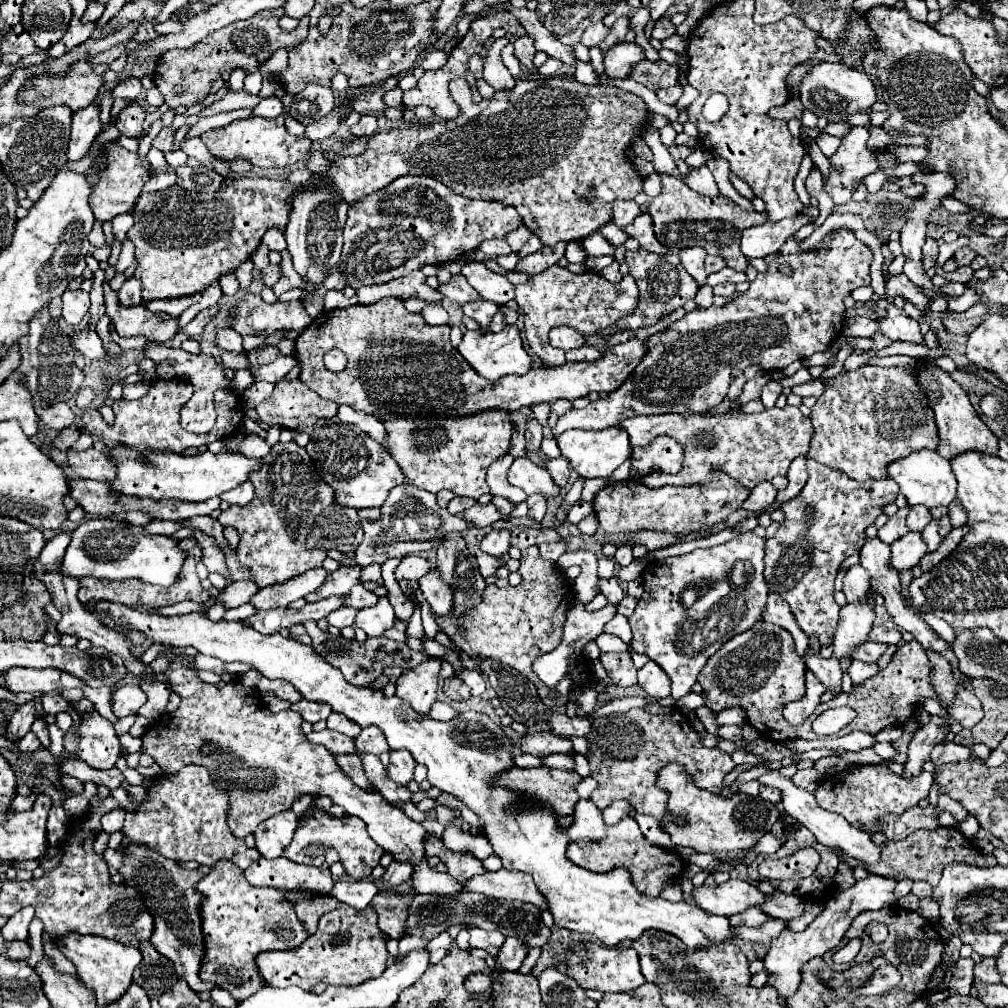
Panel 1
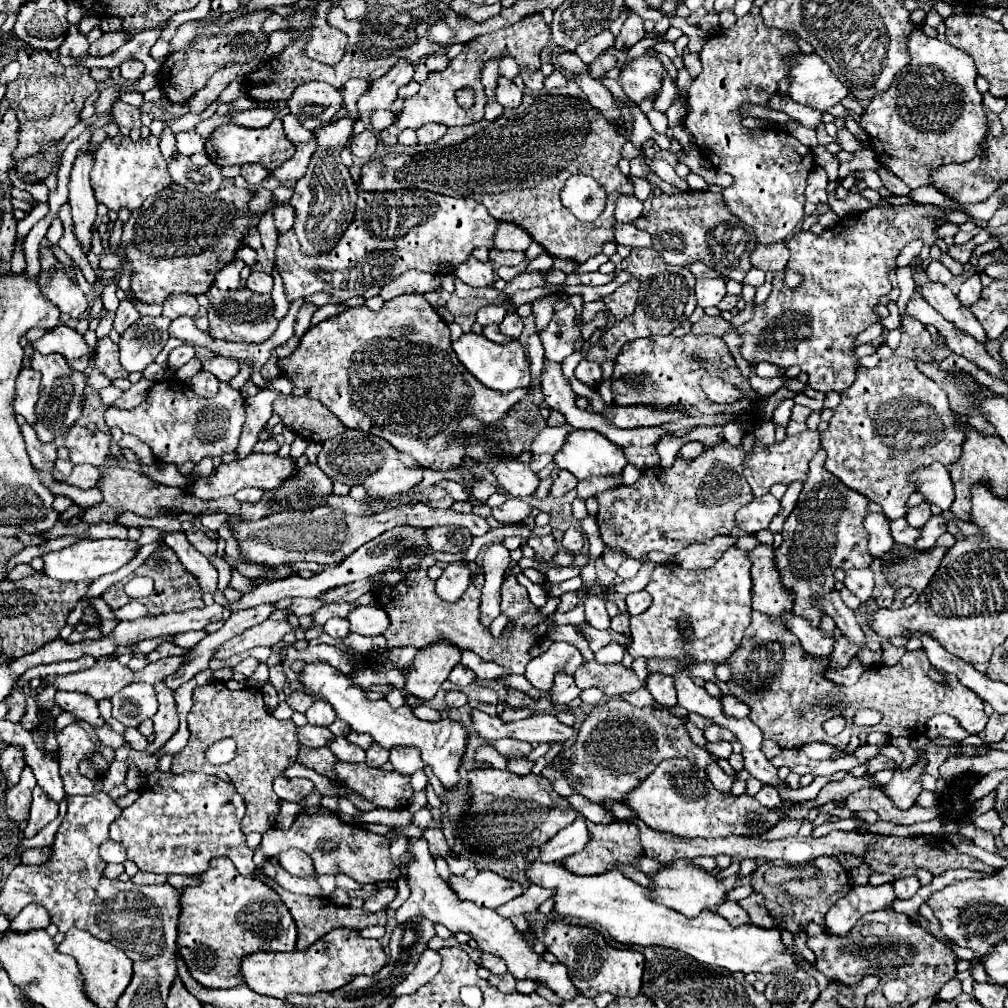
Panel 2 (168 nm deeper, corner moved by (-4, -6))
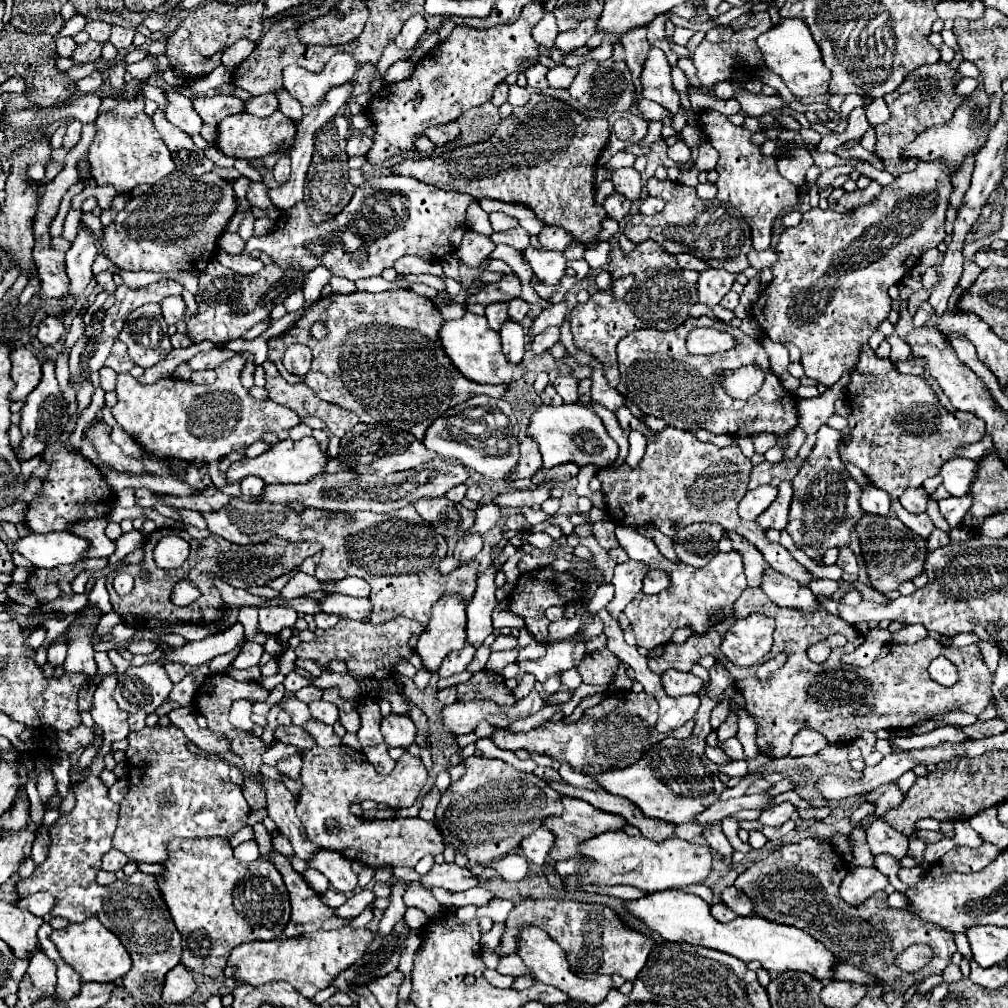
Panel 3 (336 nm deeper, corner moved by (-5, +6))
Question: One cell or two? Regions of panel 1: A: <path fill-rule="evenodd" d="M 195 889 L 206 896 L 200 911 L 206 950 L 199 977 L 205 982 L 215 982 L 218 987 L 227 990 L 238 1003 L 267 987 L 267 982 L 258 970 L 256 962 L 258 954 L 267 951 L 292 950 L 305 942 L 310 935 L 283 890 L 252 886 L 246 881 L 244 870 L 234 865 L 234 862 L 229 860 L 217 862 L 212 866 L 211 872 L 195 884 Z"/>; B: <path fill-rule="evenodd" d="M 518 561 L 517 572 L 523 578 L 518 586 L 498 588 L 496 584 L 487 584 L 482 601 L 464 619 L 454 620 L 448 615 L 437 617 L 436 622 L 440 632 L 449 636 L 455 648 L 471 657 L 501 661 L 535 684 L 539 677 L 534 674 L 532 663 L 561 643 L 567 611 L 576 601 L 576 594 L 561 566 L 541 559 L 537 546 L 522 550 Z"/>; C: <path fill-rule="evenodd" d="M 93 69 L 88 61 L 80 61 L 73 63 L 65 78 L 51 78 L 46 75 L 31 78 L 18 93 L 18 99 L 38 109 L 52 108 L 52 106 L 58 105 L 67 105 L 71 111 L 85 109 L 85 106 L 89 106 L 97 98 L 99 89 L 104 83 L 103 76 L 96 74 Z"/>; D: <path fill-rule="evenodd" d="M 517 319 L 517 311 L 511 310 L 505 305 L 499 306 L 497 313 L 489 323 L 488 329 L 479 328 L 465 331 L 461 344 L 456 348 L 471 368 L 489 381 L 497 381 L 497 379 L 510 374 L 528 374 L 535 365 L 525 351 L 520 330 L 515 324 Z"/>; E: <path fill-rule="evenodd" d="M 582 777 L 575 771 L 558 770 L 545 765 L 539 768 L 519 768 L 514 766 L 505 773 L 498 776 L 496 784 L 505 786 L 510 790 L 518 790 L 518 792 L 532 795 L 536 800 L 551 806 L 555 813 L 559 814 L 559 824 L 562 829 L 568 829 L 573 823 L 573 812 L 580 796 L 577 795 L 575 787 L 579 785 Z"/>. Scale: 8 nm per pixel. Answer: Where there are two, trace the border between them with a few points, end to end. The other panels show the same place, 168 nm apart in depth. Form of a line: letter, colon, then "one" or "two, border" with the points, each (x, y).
A: one
B: one
C: one
D: two, border (514, 324), (508, 324), (497, 332), (487, 329)
E: one

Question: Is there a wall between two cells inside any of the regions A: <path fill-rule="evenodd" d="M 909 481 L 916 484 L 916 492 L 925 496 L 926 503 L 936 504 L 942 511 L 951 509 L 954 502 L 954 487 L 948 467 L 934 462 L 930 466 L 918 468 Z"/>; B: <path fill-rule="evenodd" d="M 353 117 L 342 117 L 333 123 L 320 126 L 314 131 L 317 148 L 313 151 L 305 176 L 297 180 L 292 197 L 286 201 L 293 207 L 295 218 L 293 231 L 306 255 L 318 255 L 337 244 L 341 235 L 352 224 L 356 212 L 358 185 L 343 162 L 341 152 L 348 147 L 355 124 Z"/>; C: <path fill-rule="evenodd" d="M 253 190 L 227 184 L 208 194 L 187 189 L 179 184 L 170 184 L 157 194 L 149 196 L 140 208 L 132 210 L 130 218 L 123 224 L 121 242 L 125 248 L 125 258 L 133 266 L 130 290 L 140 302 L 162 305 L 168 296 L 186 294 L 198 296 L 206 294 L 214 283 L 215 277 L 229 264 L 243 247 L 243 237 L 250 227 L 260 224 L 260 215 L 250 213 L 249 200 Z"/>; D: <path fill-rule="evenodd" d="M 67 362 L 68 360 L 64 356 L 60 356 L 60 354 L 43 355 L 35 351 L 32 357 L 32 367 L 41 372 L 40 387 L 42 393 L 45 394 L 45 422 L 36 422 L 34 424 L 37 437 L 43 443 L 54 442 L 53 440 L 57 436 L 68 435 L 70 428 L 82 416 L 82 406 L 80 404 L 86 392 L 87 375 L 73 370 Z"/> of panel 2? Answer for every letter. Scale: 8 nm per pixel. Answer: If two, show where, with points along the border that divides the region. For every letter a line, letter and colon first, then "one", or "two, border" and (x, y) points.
A: one
B: one
C: one
D: one

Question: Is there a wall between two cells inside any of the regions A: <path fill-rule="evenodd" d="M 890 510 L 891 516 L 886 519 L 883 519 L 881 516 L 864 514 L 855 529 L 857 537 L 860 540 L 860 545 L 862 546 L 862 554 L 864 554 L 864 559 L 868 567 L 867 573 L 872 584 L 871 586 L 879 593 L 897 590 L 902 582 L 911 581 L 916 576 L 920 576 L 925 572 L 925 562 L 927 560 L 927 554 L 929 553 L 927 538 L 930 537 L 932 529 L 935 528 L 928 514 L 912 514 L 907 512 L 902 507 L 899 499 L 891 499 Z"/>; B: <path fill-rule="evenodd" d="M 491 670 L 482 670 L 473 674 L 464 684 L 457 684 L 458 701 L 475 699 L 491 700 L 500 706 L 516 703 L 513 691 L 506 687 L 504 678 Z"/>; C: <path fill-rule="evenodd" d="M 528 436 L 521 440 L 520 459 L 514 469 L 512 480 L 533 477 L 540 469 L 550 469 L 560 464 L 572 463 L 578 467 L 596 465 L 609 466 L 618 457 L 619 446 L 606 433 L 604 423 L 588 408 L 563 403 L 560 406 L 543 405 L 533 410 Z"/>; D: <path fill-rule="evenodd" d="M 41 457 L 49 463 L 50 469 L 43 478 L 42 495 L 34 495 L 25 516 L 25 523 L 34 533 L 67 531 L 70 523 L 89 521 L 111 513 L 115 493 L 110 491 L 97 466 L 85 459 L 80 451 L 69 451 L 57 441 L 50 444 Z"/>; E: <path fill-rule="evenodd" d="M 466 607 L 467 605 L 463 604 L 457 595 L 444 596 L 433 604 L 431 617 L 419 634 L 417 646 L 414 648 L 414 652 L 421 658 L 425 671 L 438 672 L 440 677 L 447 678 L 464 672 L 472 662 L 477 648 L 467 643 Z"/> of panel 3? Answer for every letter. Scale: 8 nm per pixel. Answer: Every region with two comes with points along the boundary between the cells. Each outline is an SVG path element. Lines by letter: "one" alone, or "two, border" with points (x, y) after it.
A: two, border (891, 515), (897, 517), (915, 534), (926, 539)
B: one
C: two, border (528, 436), (538, 446), (543, 468)
D: one
E: two, border (467, 643), (459, 649), (452, 651), (441, 662), (437, 671)

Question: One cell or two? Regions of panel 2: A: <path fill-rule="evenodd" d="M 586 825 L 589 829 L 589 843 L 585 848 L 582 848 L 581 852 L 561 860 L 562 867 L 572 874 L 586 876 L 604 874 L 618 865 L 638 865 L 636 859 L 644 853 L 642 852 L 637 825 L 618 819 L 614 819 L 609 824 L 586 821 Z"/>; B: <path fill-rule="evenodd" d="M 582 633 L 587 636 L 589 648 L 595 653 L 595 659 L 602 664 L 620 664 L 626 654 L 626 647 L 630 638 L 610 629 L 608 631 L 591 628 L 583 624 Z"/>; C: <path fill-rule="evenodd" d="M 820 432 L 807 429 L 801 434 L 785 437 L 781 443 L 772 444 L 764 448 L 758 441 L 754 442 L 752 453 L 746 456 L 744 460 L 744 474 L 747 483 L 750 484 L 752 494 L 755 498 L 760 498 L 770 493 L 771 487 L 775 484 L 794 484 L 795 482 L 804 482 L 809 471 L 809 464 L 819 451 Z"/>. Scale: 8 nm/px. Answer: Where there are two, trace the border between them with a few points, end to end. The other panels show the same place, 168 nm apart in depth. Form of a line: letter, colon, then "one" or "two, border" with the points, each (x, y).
A: one
B: two, border (626, 646), (616, 640), (612, 640), (595, 653)
C: one

